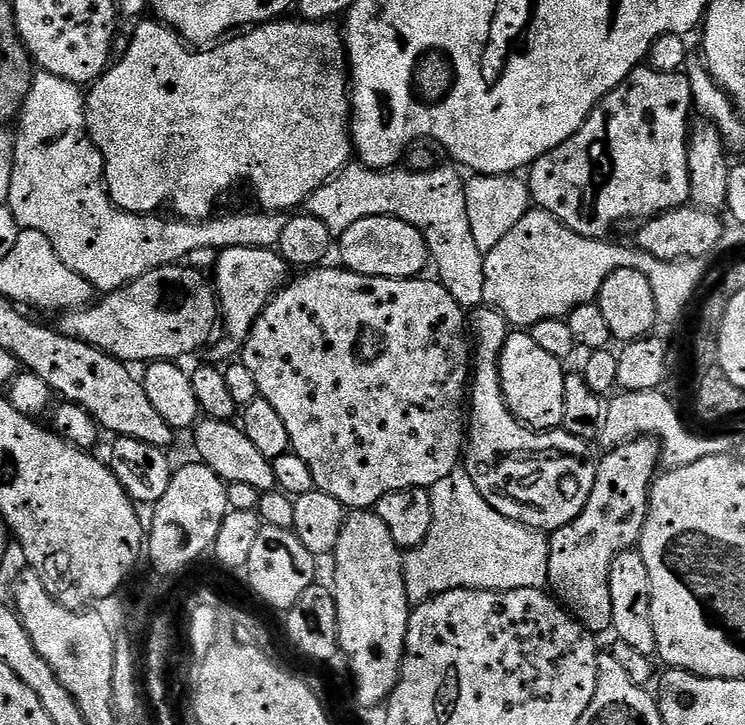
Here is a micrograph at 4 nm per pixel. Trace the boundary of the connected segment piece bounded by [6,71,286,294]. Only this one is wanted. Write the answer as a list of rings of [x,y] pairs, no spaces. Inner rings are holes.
[[[37,71],[34,78],[34,86],[30,86],[30,94],[26,98],[23,113],[18,120],[20,134],[18,133],[15,137],[16,160],[13,164],[13,177],[10,179],[10,192],[6,207],[12,211],[21,229],[29,228],[30,230],[38,230],[38,234],[46,234],[46,238],[50,238],[50,242],[54,246],[58,258],[62,258],[62,262],[66,262],[66,266],[70,266],[70,270],[74,270],[74,274],[82,274],[82,278],[86,278],[86,282],[90,282],[97,293],[107,294],[109,292],[117,292],[119,288],[125,288],[130,282],[142,278],[142,274],[150,274],[155,268],[165,268],[167,264],[180,264],[187,261],[188,256],[194,254],[194,250],[223,250],[225,248],[275,249],[279,245],[280,235],[282,234],[286,220],[283,215],[275,212],[255,210],[256,212],[232,212],[229,216],[219,216],[219,214],[216,214],[206,220],[186,220],[183,218],[159,220],[161,217],[156,214],[124,212],[122,209],[117,208],[112,203],[112,197],[108,194],[104,156],[98,151],[96,145],[92,142],[91,136],[88,134],[87,109],[86,92],[81,85],[70,82],[66,78],[60,78],[58,74]]]

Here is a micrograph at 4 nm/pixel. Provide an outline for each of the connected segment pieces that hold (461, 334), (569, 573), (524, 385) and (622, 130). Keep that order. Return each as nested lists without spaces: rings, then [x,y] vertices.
[[[320,266],[315,270],[305,271],[303,274],[297,275],[300,276],[297,280],[295,278],[289,279],[284,287],[269,300],[262,315],[256,319],[256,325],[249,332],[248,339],[242,345],[242,363],[248,367],[250,374],[254,374],[257,393],[266,402],[270,402],[270,406],[274,406],[274,410],[278,410],[278,415],[282,417],[282,422],[286,422],[286,432],[290,434],[292,442],[291,451],[295,452],[298,458],[302,458],[302,462],[306,462],[306,466],[310,466],[310,474],[314,474],[314,482],[317,489],[329,492],[331,496],[338,498],[338,502],[342,502],[345,509],[372,510],[375,509],[376,504],[386,494],[397,492],[398,490],[406,490],[407,488],[431,489],[432,485],[442,482],[442,478],[446,478],[451,472],[455,472],[461,467],[462,457],[466,452],[466,405],[470,400],[470,369],[474,364],[474,352],[470,347],[470,332],[466,327],[465,309],[444,288],[444,285],[435,279],[433,281],[424,280],[425,278],[395,280],[394,278],[382,278],[381,276],[363,276],[357,272],[349,272],[340,266],[335,266],[336,268],[328,267]]]
[[[640,436],[615,445],[608,452],[597,463],[594,490],[582,514],[573,523],[557,528],[549,539],[549,585],[556,590],[557,599],[593,634],[612,628],[610,572],[618,555],[640,543],[663,445],[657,437]]]
[[[527,331],[511,333],[500,352],[500,381],[504,397],[512,415],[524,425],[538,432],[551,432],[564,423],[566,414],[565,365],[554,354],[546,354]]]
[[[651,66],[635,68],[591,112],[587,122],[572,137],[530,165],[526,183],[531,192],[531,203],[558,218],[579,236],[591,240],[607,237],[607,232],[623,220],[643,222],[673,208],[685,207],[692,195],[688,169],[688,115],[693,112],[692,87],[683,71],[660,72]]]

